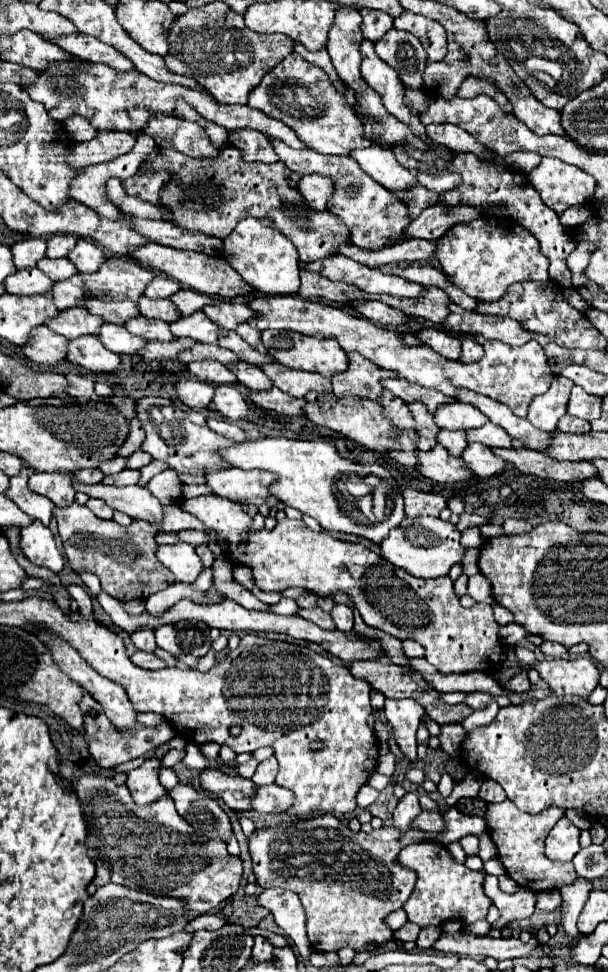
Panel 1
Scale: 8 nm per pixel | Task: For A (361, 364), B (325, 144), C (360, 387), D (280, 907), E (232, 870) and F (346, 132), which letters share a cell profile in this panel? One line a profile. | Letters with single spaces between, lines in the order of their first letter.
A C
B F
D
E

